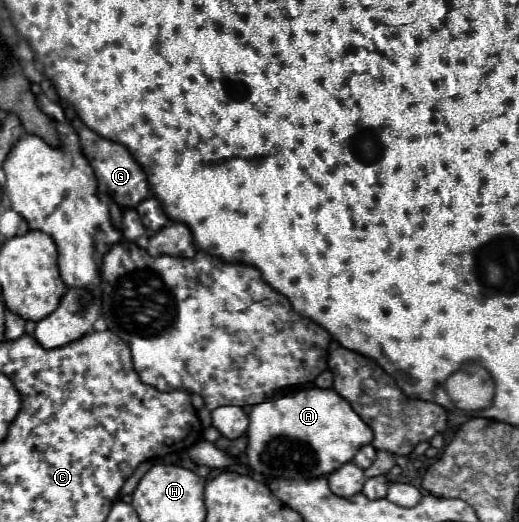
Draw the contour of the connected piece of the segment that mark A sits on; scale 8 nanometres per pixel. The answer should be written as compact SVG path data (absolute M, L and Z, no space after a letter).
M307 387L299 389L293 395L285 395L255 405L253 411L249 413L247 437L249 443L245 449L245 459L255 473L275 479L315 479L321 475L329 475L341 465L349 463L363 445L369 445L373 441L373 431L351 409L351 405L343 397L339 397L339 393L335 393L333 389Z

